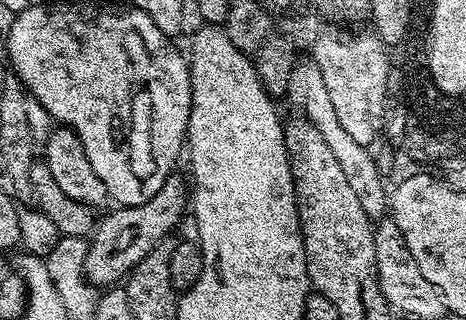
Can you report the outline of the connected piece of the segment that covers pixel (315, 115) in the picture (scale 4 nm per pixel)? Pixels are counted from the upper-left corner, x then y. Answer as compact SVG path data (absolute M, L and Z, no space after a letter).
M299 59L292 69L292 75L289 77L286 100L291 100L296 105L298 112L302 116L308 117L321 131L325 138L325 143L333 150L333 155L337 158L337 163L341 163L341 171L349 175L349 183L353 183L353 192L357 195L357 200L361 202L361 207L373 219L379 219L388 212L389 193L385 188L383 190L383 181L379 178L379 169L375 166L375 161L371 158L372 150L366 145L357 143L345 127L341 127L341 122L337 119L337 111L333 111L333 102L329 99L329 90L325 88L325 79L321 79L321 71L317 63L310 59Z

